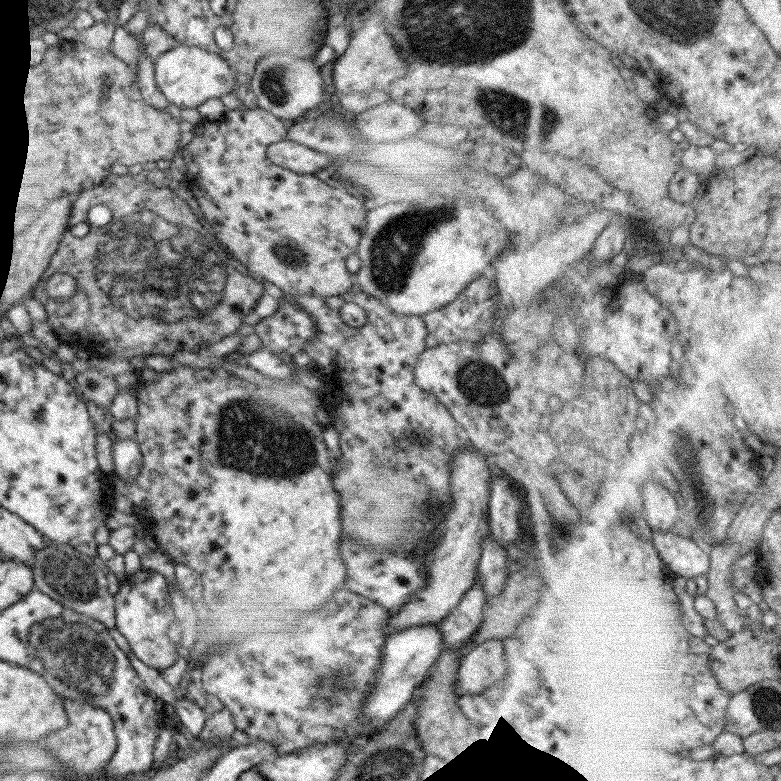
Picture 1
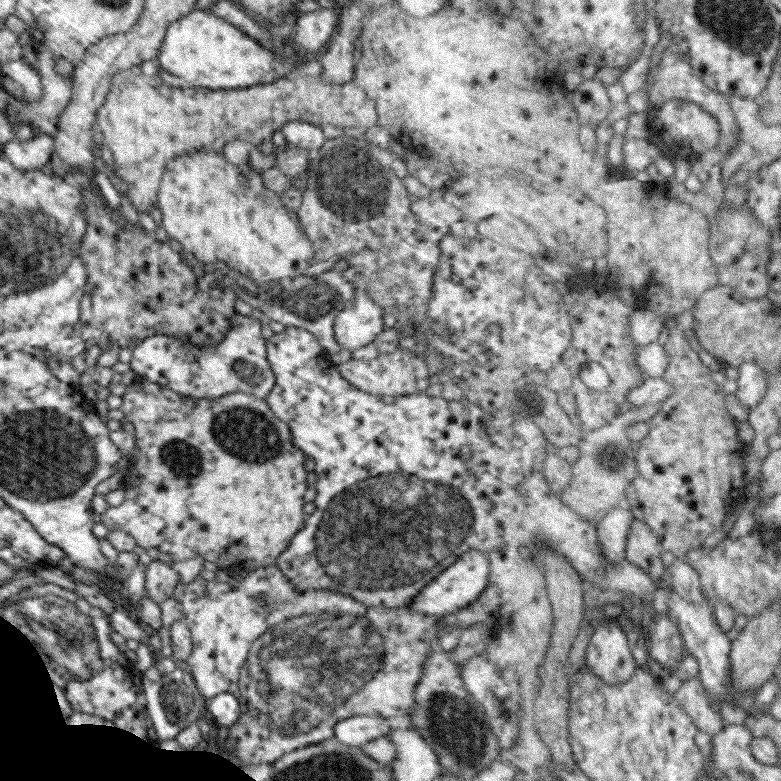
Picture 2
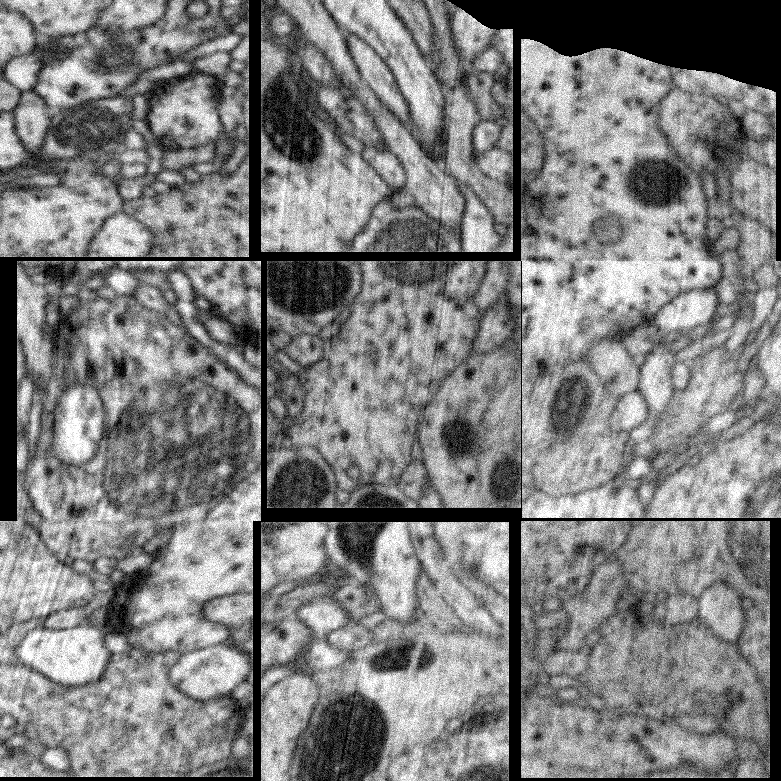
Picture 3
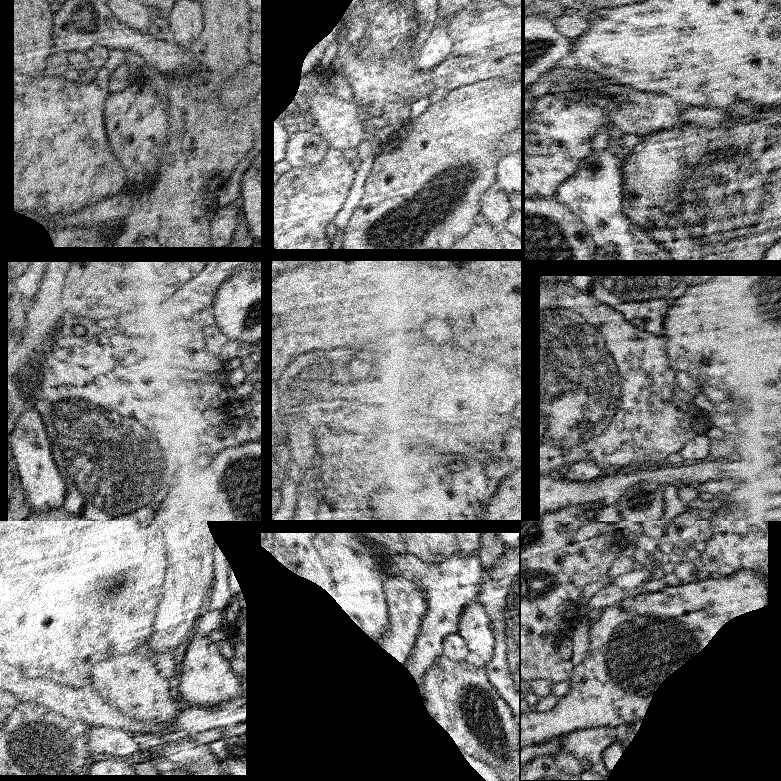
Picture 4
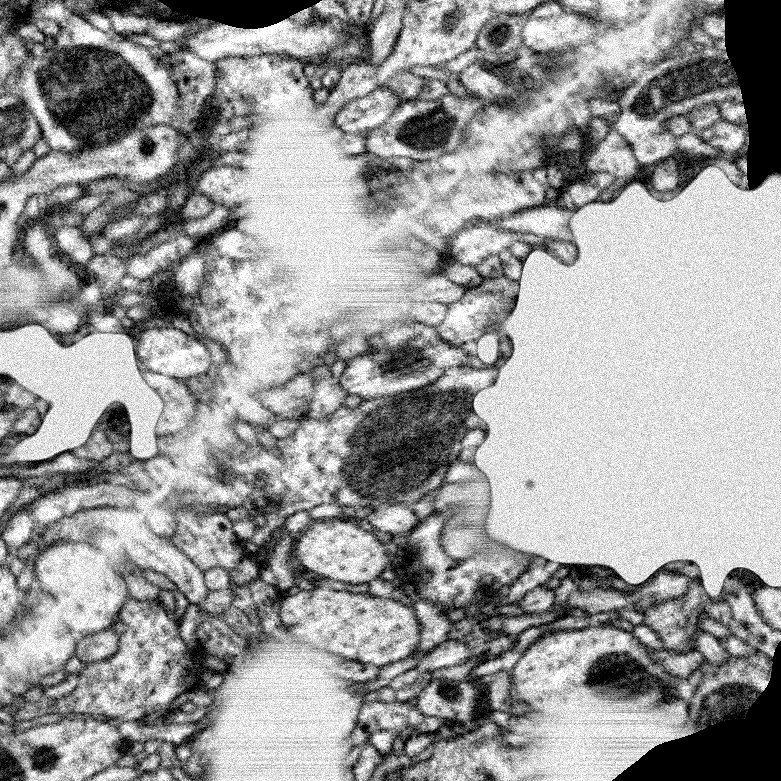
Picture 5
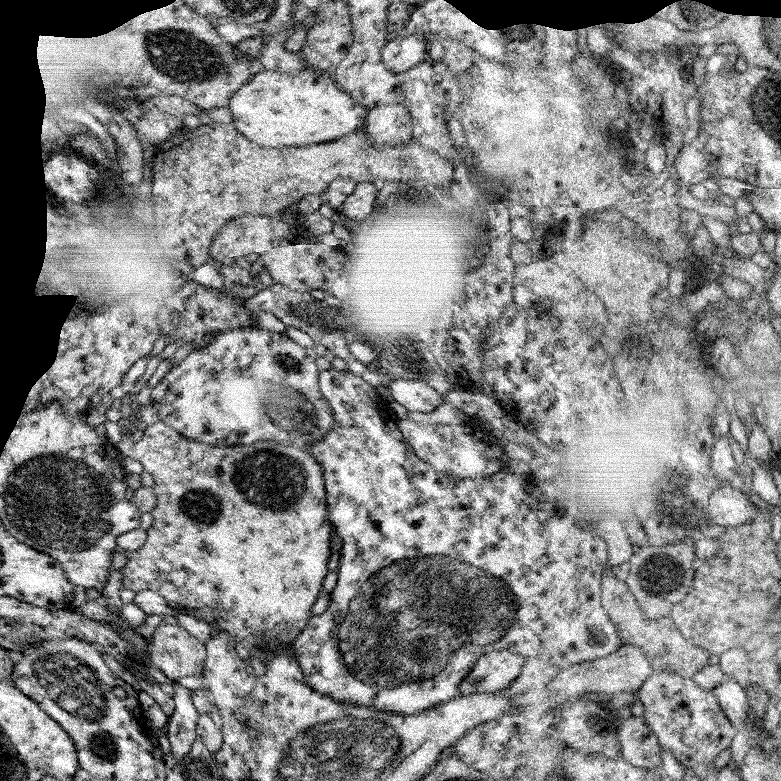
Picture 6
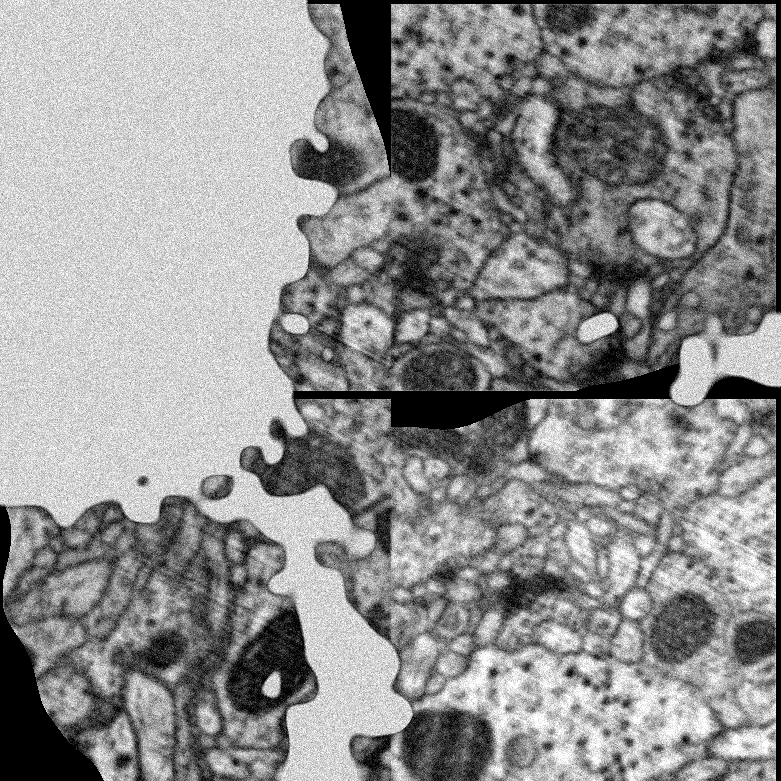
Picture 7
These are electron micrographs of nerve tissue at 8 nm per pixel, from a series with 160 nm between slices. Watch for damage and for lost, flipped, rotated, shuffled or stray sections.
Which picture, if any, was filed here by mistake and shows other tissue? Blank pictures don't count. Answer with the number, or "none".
5

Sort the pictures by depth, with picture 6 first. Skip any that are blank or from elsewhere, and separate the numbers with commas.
6, 2, 4, 1, 3, 7

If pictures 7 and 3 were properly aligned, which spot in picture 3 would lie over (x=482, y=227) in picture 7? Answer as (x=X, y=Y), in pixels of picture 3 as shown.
(x=204, y=273)

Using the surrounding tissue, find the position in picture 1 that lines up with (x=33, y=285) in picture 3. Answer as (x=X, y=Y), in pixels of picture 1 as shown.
(x=0, y=330)

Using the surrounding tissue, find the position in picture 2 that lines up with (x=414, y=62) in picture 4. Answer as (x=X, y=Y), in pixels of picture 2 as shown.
(x=772, y=378)

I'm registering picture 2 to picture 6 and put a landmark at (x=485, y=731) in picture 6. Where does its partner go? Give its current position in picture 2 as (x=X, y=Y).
(x=478, y=651)

